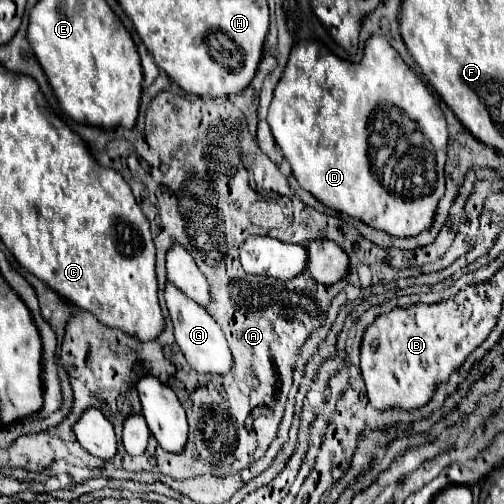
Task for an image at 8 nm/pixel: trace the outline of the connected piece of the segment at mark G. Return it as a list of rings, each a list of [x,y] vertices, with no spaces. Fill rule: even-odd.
[[[167,282],[165,286],[165,302],[173,320],[173,330],[175,330],[175,342],[181,348],[183,356],[187,358],[189,366],[197,372],[205,374],[225,374],[231,368],[231,352],[225,342],[225,336],[219,328],[219,324],[207,314],[203,306],[199,306],[195,300],[187,298],[177,286]]]

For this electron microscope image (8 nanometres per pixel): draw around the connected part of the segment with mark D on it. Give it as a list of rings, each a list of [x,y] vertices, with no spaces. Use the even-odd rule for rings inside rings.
[[[373,34],[367,40],[361,62],[343,60],[317,40],[295,44],[291,48],[283,76],[275,86],[267,122],[277,146],[289,160],[299,186],[311,192],[321,204],[337,212],[345,212],[351,218],[395,238],[417,236],[431,226],[437,202],[445,192],[443,166],[447,148],[447,122],[425,82],[409,70],[397,50],[389,46],[387,40],[381,40],[381,36]],[[373,104],[389,104],[397,108],[377,108],[369,122],[367,116],[373,112]]]

